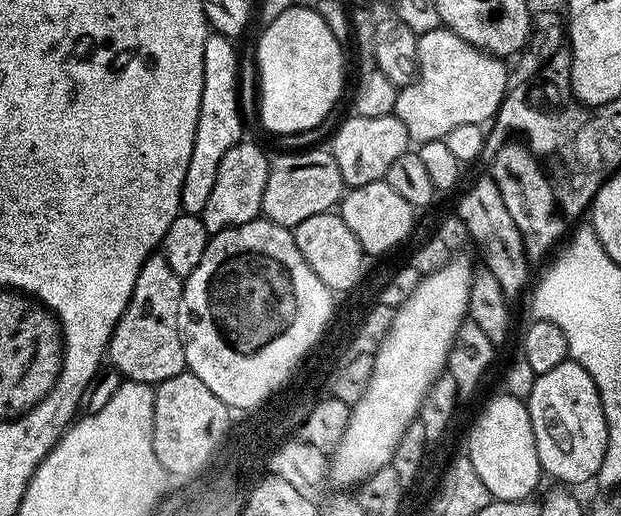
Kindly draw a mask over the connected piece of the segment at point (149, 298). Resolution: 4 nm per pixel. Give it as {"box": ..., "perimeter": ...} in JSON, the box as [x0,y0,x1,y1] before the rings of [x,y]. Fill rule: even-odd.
{"box":[107,254,186,386],"perimeter":[[[154,254],[145,259],[139,270],[139,278],[135,278],[127,310],[123,310],[107,349],[108,363],[124,379],[156,386],[186,371],[185,342],[179,326],[182,287],[182,277],[167,266],[164,254]]]}

